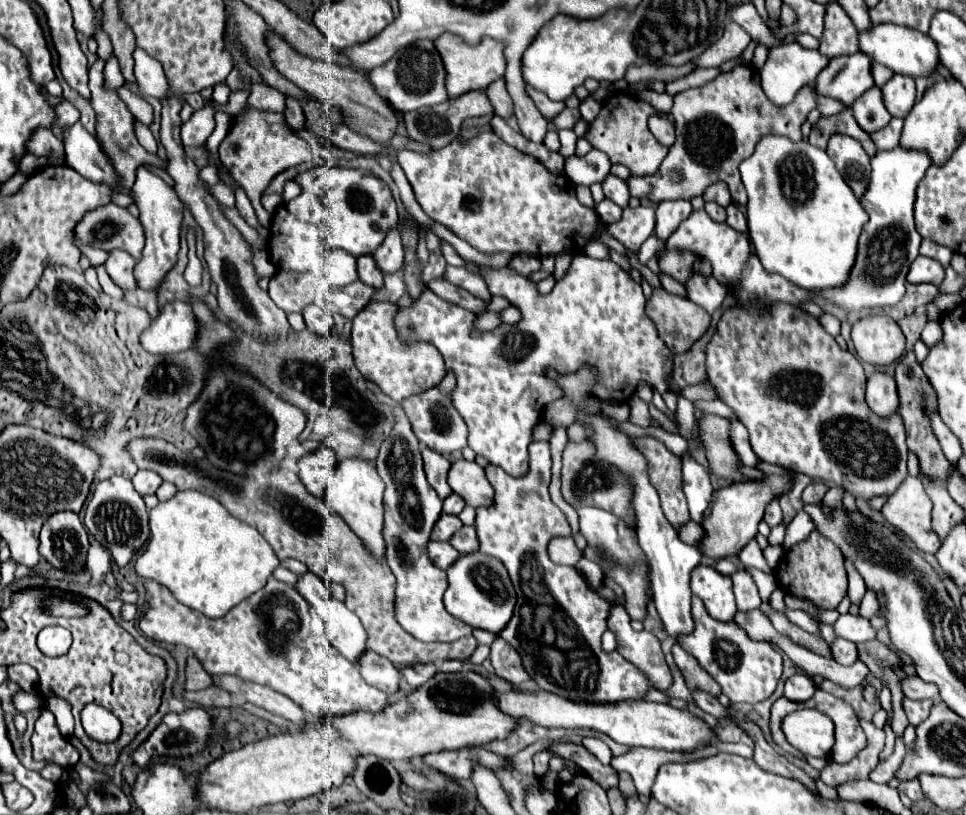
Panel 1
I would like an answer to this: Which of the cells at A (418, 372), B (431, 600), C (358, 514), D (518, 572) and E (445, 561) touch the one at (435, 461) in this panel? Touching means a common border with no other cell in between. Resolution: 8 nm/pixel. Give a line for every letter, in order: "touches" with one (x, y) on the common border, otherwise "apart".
A: apart
B: touches (426, 475)
C: apart
D: apart
E: apart

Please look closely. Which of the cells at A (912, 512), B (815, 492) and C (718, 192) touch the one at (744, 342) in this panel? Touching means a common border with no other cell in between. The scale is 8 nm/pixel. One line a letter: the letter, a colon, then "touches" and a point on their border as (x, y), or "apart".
A: touches (897, 487)
B: touches (823, 480)
C: apart

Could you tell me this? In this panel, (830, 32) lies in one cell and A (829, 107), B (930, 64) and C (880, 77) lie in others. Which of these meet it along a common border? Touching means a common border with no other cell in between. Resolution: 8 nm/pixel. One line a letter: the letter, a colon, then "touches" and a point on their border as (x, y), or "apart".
A: apart
B: touches (858, 42)
C: apart

